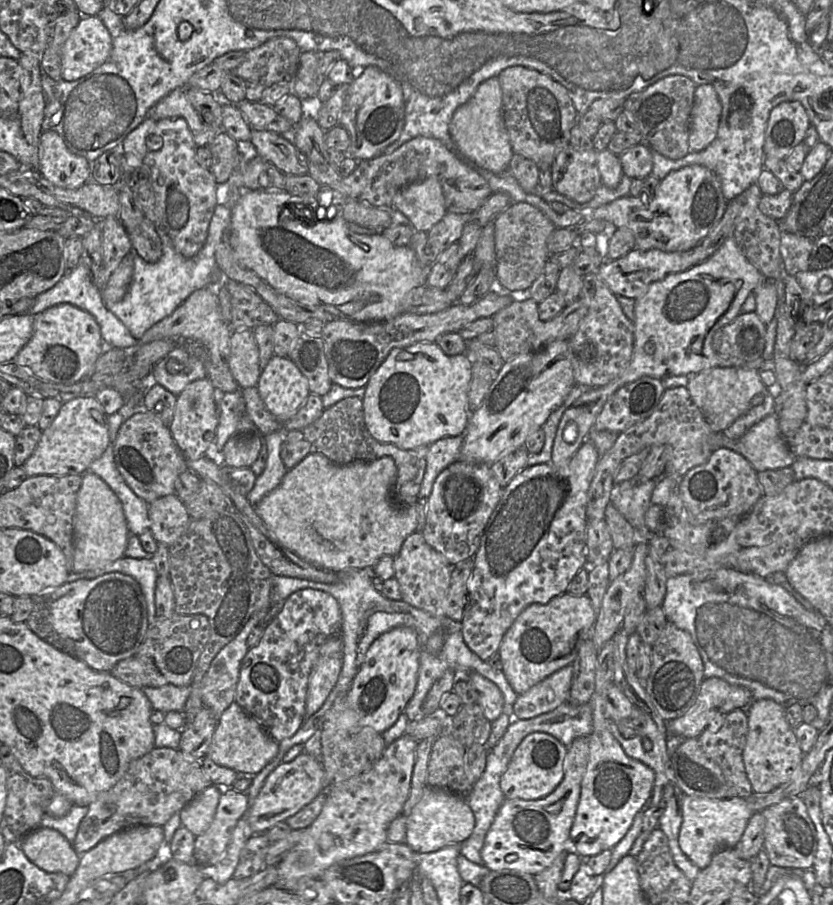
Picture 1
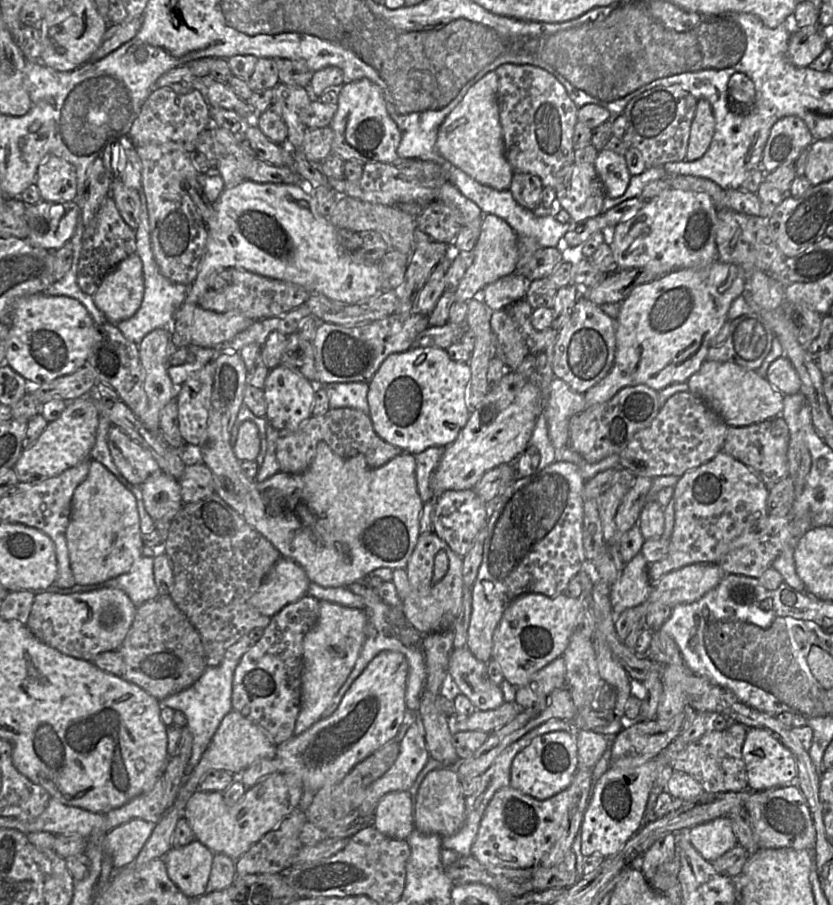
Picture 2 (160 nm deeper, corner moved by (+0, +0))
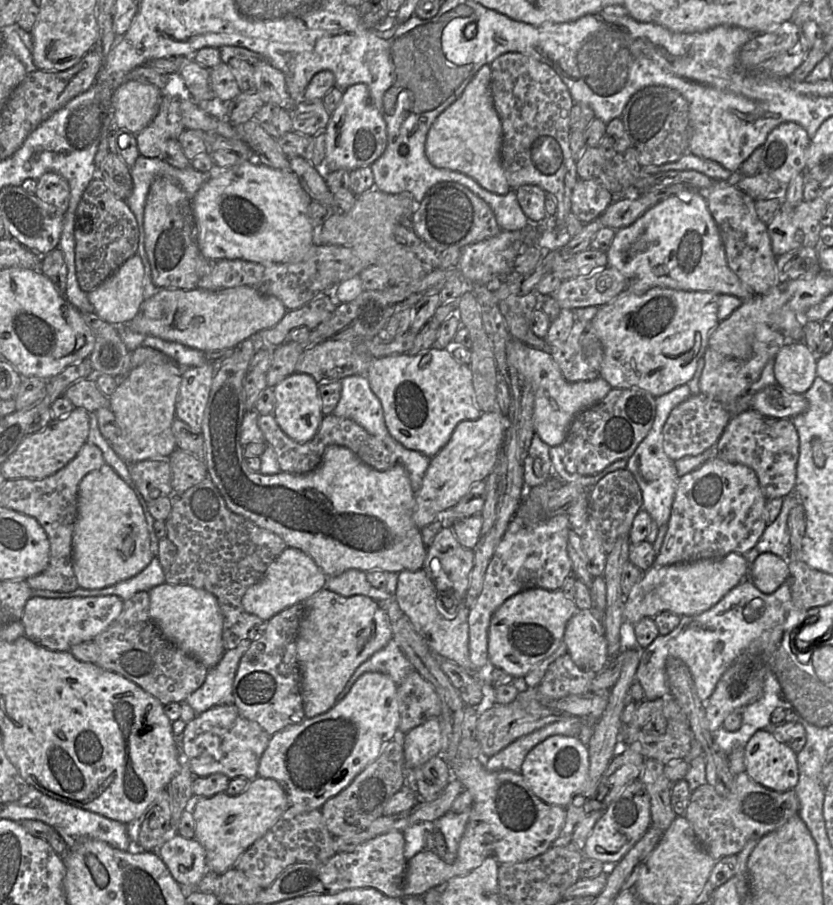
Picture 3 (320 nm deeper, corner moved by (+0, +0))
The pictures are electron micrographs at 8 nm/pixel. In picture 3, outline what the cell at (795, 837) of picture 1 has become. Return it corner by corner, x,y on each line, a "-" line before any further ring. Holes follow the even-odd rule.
746,772
736,775
735,782
734,792
727,797
719,795
708,783
699,786
691,792
684,812
698,842
716,861
737,855
749,840
761,839
799,813
799,801
794,790
772,791
754,782

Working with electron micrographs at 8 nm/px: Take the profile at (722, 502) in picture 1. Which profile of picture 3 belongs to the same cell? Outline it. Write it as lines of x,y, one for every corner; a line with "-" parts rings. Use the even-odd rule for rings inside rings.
717,456
682,477
678,482
668,528
655,566
667,566
722,558
730,553
745,554
761,538
768,523
765,519
767,498
763,494
755,471
743,464
729,463

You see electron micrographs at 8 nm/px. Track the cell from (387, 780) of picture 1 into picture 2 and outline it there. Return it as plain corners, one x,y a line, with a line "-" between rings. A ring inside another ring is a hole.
418,716
399,744
399,754
394,764
365,789
365,797
355,810
362,817
372,819
372,825
381,798
389,792
409,791
430,757
424,727

